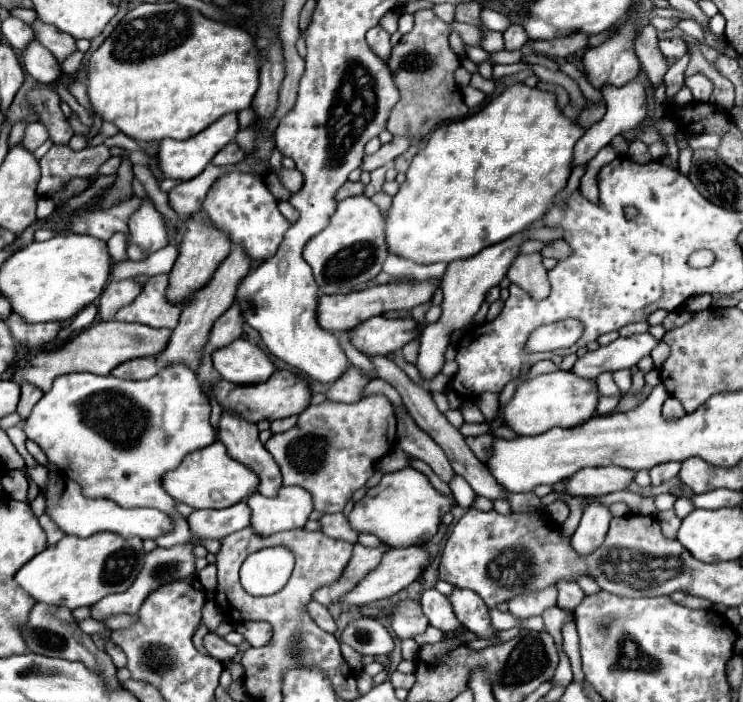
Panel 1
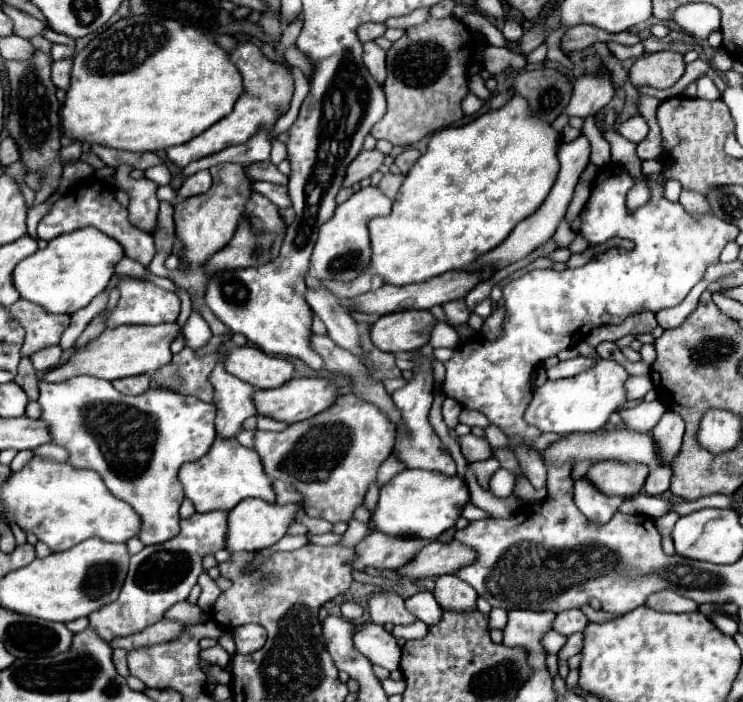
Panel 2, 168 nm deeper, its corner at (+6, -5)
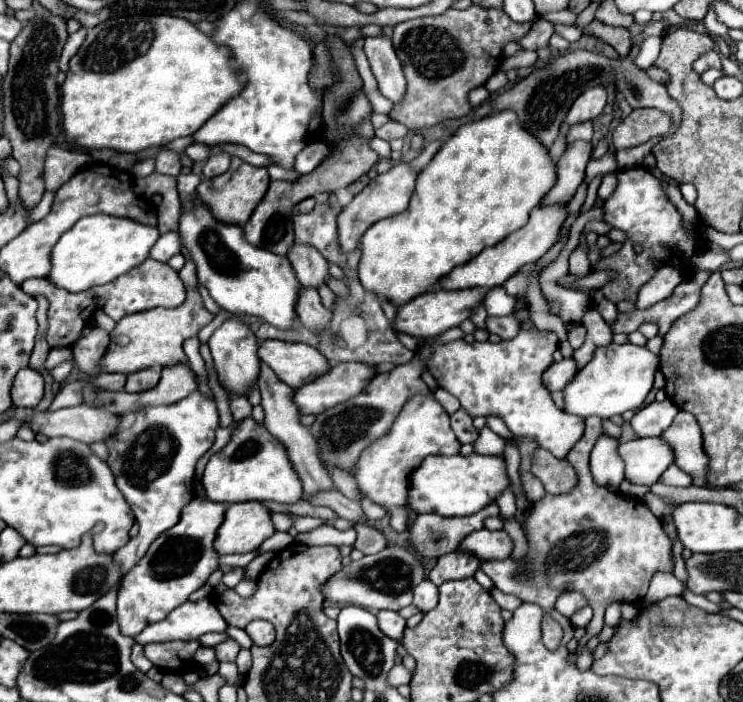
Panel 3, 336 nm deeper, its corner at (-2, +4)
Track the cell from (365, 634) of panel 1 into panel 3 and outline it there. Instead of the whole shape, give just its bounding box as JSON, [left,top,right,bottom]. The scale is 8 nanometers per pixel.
[378,611,406,641]

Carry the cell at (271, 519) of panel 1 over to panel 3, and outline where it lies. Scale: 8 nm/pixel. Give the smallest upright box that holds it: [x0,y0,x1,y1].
[214,501,276,555]

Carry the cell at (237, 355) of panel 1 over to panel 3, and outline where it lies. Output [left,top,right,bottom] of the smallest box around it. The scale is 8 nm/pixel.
[258,339,332,389]

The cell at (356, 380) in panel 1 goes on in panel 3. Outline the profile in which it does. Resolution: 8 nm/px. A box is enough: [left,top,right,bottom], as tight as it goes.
[296,289,332,333]

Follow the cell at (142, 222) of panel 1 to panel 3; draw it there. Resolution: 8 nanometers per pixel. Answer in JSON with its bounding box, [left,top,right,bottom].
[156,149,182,175]

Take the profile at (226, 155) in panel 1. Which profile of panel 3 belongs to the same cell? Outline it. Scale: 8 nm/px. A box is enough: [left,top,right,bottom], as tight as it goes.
[196,157,270,225]

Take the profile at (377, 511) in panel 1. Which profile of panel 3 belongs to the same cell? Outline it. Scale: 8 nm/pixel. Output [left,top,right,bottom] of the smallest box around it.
[408,453,510,517]

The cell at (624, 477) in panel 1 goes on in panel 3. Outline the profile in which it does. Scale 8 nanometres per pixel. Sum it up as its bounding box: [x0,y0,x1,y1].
[618,437,674,485]

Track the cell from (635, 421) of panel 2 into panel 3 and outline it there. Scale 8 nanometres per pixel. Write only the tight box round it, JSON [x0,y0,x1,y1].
[630,399,678,437]

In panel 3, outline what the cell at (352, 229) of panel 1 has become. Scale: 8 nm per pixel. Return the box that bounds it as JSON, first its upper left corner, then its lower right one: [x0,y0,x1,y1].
[338,163,418,251]

